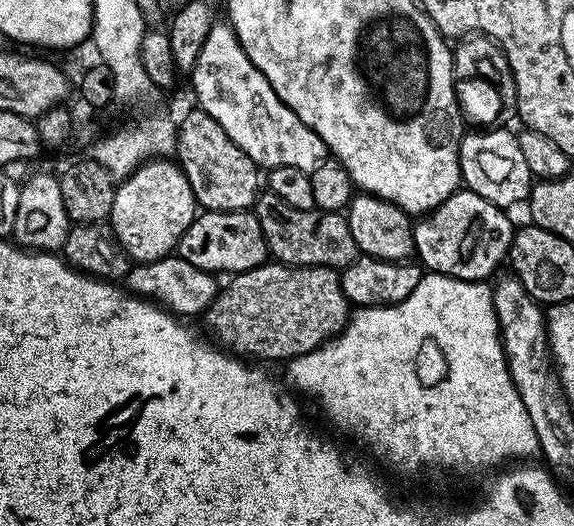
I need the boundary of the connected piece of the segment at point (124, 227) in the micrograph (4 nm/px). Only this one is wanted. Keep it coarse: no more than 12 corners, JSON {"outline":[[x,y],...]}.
{"outline":[[150,159],[107,221],[134,262],[170,256],[199,215],[180,164]]}

